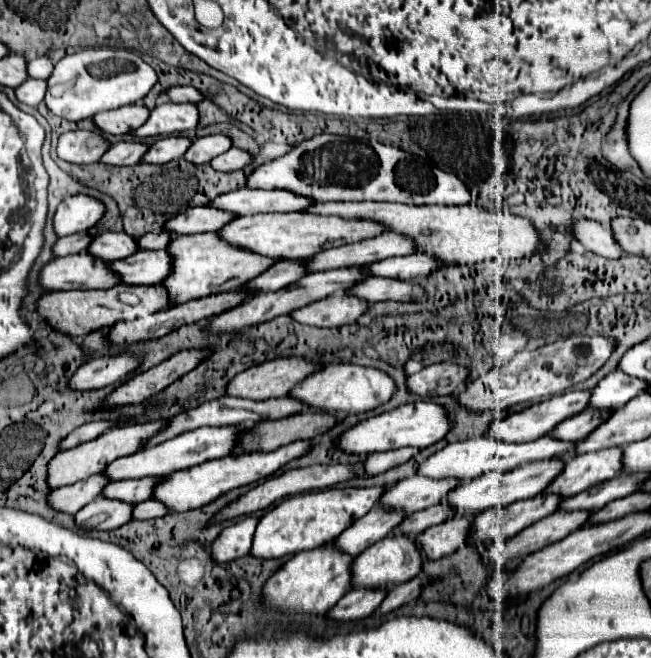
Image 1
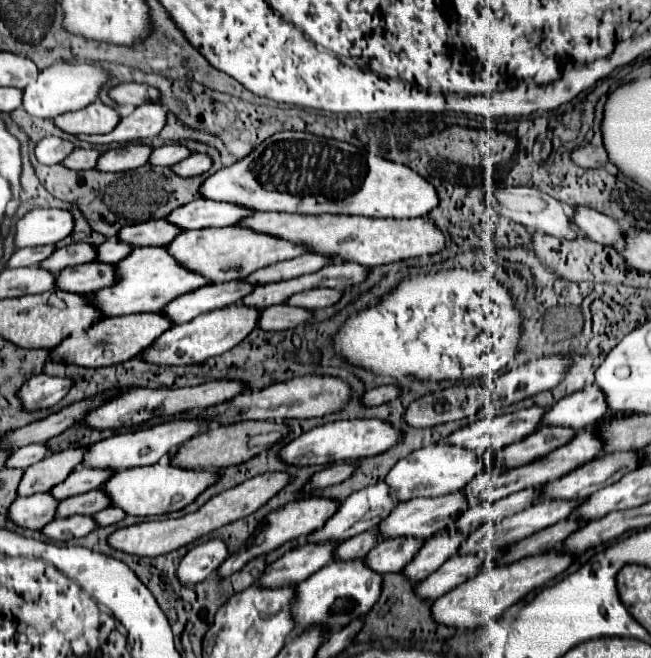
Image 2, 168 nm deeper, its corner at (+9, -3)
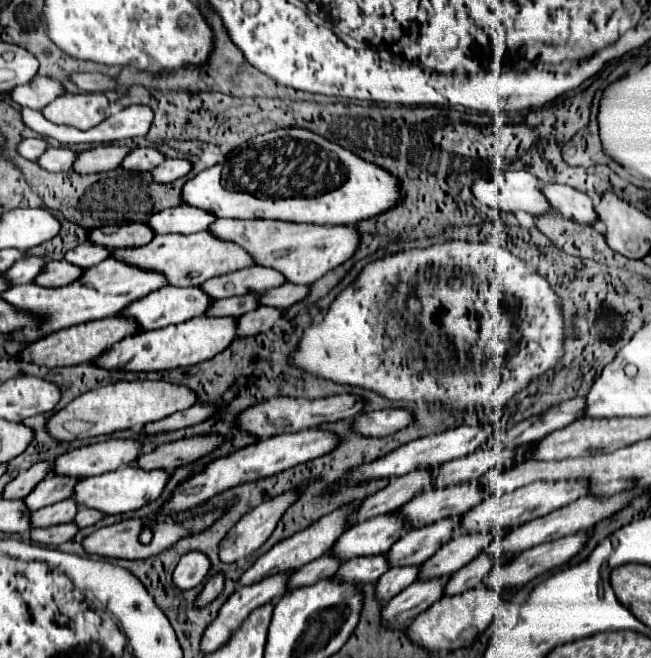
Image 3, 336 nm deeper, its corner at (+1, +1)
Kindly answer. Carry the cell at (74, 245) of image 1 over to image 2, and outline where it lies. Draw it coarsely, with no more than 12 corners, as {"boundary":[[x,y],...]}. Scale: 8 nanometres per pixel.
{"boundary":[[37,246],[15,250],[5,268],[35,266],[55,246]]}

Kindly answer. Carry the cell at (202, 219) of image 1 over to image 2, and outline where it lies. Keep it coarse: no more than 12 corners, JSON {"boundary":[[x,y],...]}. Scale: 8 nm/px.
{"boundary":[[165,220],[119,230],[129,246],[167,246],[181,230]]}

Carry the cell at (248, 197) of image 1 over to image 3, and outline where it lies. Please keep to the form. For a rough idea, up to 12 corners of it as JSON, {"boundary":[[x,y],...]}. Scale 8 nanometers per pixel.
{"boundary":[[181,204],[153,214],[155,234],[195,234],[217,216]]}

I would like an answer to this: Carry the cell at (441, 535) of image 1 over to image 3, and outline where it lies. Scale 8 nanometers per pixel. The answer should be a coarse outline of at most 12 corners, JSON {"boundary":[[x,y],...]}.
{"boundary":[[387,554],[343,562],[335,578],[377,582],[391,566]]}

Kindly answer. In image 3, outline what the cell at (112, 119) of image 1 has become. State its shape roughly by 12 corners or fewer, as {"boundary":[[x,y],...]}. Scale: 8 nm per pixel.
{"boundary":[[65,94],[45,106],[55,124],[89,130],[107,118],[103,94]]}

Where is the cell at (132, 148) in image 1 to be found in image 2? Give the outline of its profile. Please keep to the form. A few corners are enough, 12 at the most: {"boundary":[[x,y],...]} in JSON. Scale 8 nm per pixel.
{"boundary":[[73,150],[65,168],[87,170],[95,168],[99,150]]}

